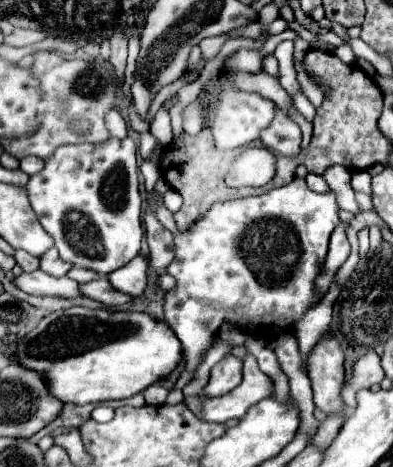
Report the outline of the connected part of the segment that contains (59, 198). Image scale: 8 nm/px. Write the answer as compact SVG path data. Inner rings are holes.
M110 138L102 146L60 146L48 160L42 172L30 176L26 184L28 200L36 212L42 228L54 238L60 258L78 266L90 268L102 276L108 276L120 266L126 266L138 252L142 242L142 198L139 188L139 167L136 144L132 138Z

